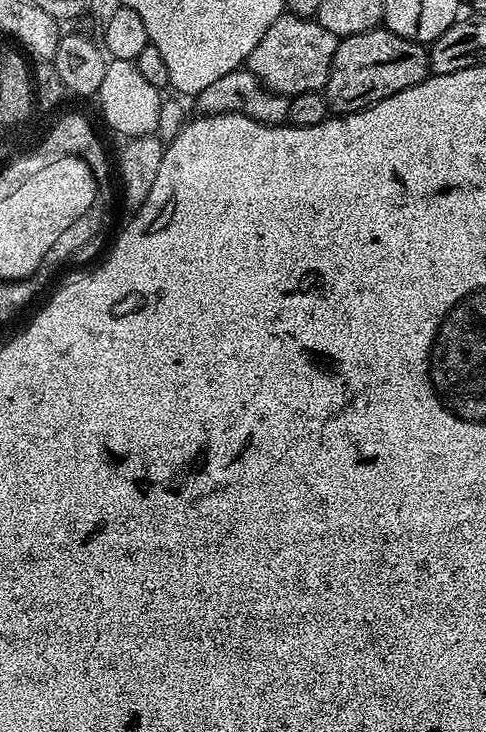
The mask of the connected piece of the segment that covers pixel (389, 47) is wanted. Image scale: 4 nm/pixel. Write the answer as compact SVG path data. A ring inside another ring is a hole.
M383 26L371 28L362 34L345 36L337 43L326 89L328 106L336 114L361 112L382 98L390 98L390 94L418 86L429 75L425 45L402 38Z

